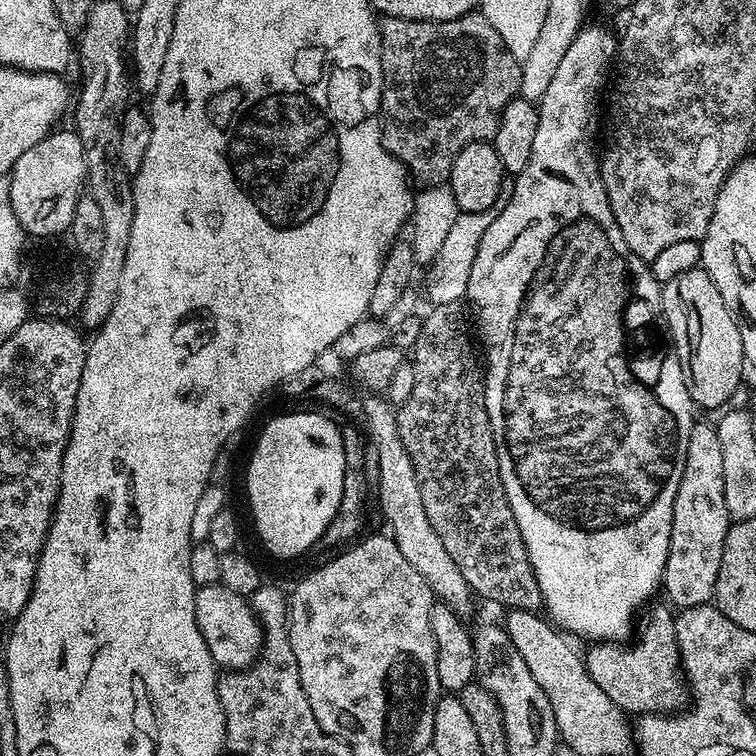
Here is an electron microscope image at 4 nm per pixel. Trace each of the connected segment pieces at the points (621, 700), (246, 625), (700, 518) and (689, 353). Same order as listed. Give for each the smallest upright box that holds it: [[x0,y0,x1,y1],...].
[[583,602,690,714],[194,583,264,670],[662,419,730,610],[662,266,746,409]]

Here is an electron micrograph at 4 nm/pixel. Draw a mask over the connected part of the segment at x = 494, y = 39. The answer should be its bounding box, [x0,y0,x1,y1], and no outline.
[380,11,521,186]

